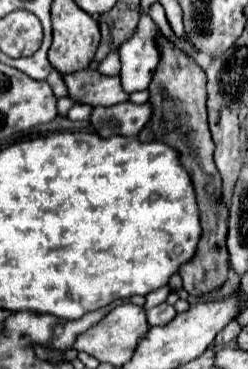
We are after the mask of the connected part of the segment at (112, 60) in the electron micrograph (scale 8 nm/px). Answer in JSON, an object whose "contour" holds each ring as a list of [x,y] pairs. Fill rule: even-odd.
{"contour":[[[110,52],[98,66],[98,70],[106,76],[118,76],[120,70],[120,62],[118,62],[118,52]]]}

